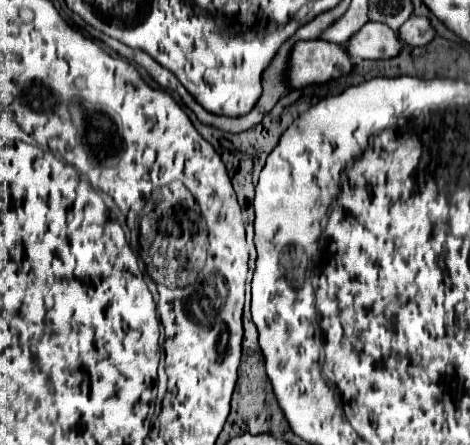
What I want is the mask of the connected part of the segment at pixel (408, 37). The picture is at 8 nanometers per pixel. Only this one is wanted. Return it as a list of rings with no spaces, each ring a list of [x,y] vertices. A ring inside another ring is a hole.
[[[412,16],[410,20],[406,20],[402,24],[398,34],[402,36],[404,44],[408,44],[408,46],[426,46],[428,42],[434,40],[436,30],[434,30],[434,26],[430,24],[428,18]]]

